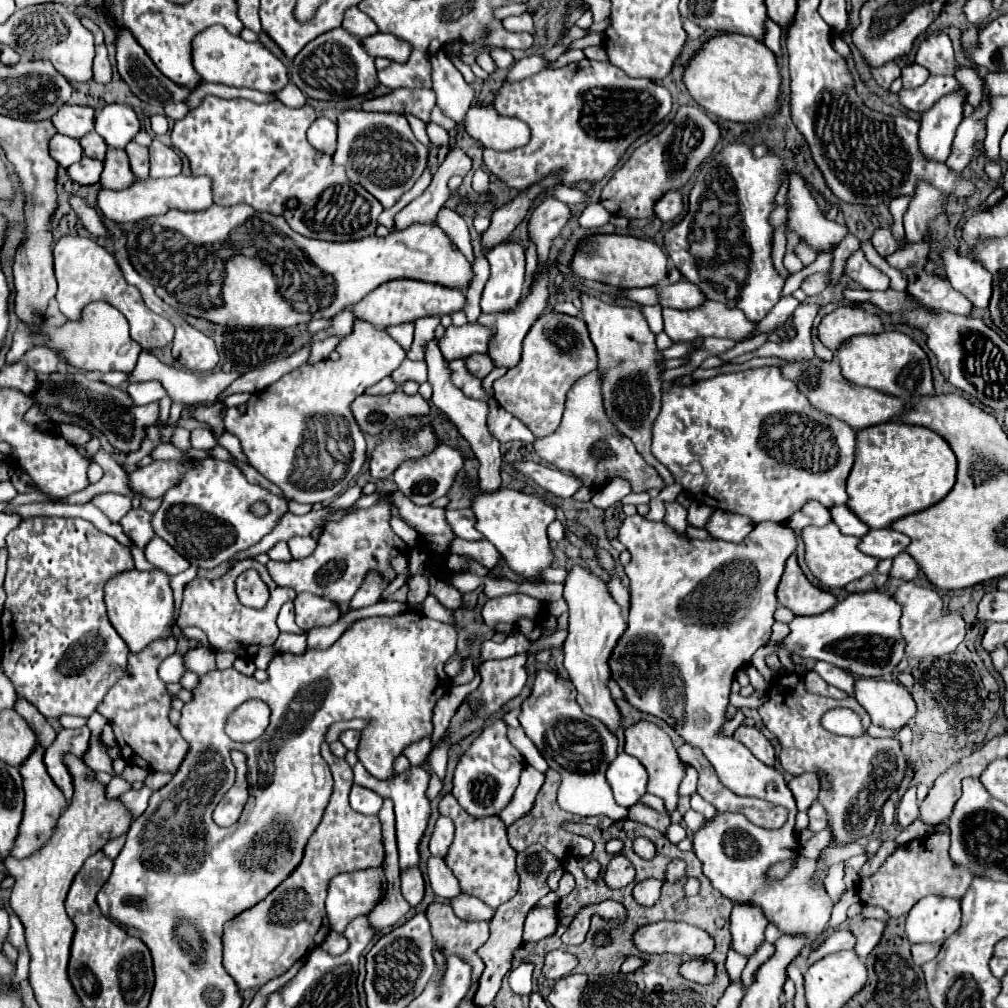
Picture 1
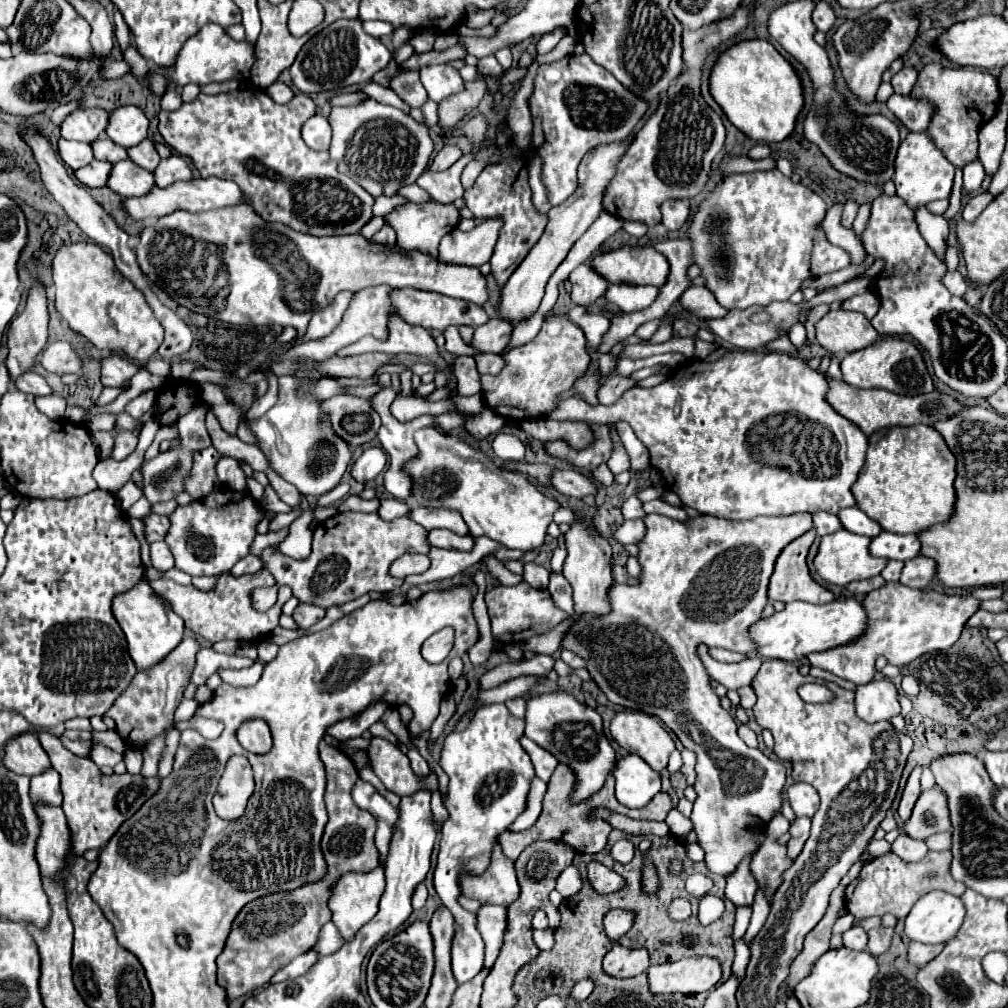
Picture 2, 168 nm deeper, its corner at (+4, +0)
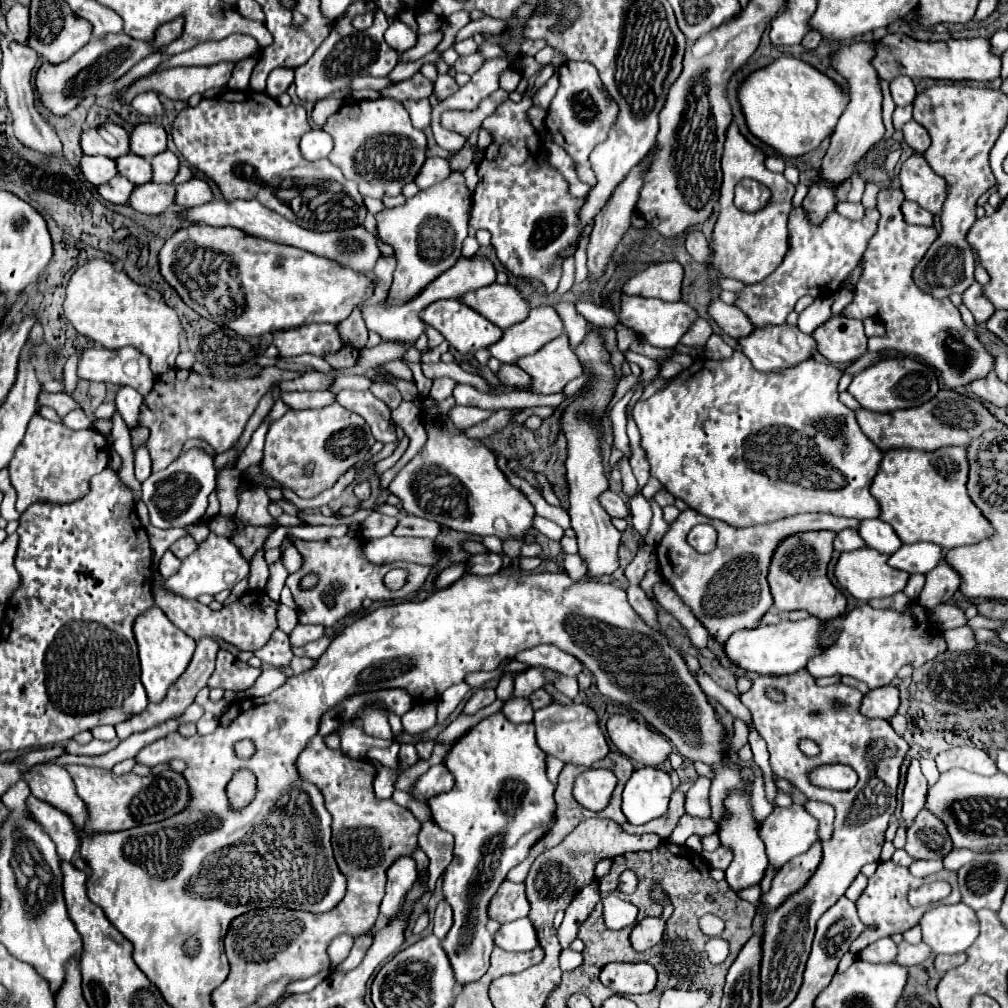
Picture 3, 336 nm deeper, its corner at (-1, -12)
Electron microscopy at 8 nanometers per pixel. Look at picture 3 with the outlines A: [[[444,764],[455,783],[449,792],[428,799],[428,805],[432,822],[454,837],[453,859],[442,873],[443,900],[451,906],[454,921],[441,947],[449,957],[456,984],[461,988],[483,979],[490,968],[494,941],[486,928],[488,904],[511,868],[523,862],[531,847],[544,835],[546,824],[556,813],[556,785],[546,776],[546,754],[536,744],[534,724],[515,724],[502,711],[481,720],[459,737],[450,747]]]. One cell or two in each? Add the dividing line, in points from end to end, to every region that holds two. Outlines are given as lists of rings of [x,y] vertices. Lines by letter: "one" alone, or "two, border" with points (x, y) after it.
A: one

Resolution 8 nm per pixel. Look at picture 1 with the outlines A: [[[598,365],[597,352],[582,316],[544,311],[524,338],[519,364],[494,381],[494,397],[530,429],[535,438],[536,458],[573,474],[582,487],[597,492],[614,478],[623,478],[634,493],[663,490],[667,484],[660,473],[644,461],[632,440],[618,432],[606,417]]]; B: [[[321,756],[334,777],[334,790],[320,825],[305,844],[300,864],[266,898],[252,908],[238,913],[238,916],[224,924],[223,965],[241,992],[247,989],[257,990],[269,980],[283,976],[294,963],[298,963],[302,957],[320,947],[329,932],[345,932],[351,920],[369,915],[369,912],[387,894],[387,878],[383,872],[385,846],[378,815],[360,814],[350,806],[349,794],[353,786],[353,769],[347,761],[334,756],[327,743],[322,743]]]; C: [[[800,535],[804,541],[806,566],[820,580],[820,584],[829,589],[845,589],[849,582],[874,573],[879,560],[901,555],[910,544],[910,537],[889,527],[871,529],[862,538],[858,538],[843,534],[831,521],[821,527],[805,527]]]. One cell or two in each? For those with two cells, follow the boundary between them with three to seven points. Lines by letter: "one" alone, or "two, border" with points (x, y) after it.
A: two, border (596, 368), (582, 376), (567, 391), (560, 422), (554, 431), (544, 438), (535, 440)
B: two, border (382, 867), (338, 873), (329, 882), (324, 900), (324, 908), (331, 930)
C: two, border (860, 538), (857, 546), (863, 552), (872, 555), (878, 560)

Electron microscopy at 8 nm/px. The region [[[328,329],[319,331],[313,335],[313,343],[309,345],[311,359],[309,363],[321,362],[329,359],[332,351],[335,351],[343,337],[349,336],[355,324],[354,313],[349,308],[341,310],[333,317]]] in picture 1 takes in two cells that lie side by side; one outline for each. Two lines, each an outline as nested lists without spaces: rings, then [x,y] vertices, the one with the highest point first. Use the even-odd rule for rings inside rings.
[[[349,308],[341,310],[339,314],[333,317],[331,326],[328,329],[319,331],[313,335],[313,341],[318,339],[326,339],[330,336],[349,336],[355,324],[354,313]]]
[[[333,335],[326,339],[313,341],[313,343],[308,346],[311,351],[309,363],[316,363],[329,359],[329,355],[331,355],[332,351],[335,351],[336,346],[338,346],[338,343],[340,343],[341,340],[343,340],[343,336]]]

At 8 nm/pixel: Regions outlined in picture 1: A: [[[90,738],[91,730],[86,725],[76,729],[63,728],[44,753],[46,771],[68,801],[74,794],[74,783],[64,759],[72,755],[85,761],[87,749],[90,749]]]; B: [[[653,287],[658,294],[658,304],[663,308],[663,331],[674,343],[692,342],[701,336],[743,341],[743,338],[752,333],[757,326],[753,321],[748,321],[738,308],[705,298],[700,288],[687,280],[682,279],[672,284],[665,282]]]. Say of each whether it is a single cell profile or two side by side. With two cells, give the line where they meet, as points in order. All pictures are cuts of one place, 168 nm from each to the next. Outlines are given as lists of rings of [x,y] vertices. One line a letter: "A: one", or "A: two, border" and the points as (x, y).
A: one
B: two, border (707, 299), (695, 307), (687, 309), (666, 306), (663, 309)

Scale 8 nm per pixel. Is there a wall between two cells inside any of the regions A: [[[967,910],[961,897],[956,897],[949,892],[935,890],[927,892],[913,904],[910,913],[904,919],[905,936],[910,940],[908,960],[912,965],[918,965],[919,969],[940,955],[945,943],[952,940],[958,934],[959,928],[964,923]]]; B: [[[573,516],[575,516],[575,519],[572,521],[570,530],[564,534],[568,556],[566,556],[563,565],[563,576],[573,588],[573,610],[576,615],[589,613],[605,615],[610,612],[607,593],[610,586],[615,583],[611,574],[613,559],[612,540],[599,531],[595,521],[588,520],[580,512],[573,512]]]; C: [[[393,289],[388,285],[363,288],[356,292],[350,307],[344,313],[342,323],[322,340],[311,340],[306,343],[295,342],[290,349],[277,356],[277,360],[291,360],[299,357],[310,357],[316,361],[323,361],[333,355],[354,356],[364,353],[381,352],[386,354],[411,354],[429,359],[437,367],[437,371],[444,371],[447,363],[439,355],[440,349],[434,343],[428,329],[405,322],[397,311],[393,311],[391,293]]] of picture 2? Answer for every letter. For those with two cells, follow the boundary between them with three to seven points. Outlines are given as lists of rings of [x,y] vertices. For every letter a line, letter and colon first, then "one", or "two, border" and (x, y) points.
A: two, border (910, 941), (927, 943), (944, 943)
B: one
C: two, border (392, 310), (386, 320), (384, 338), (366, 334), (342, 347), (336, 354)

